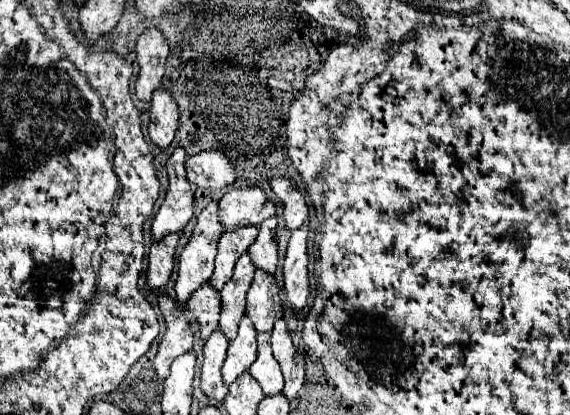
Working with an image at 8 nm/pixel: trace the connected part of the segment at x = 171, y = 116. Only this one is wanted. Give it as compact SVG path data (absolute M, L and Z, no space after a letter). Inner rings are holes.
M158 88L150 100L150 126L148 134L152 142L160 148L166 148L178 130L178 106L174 96L166 88Z

